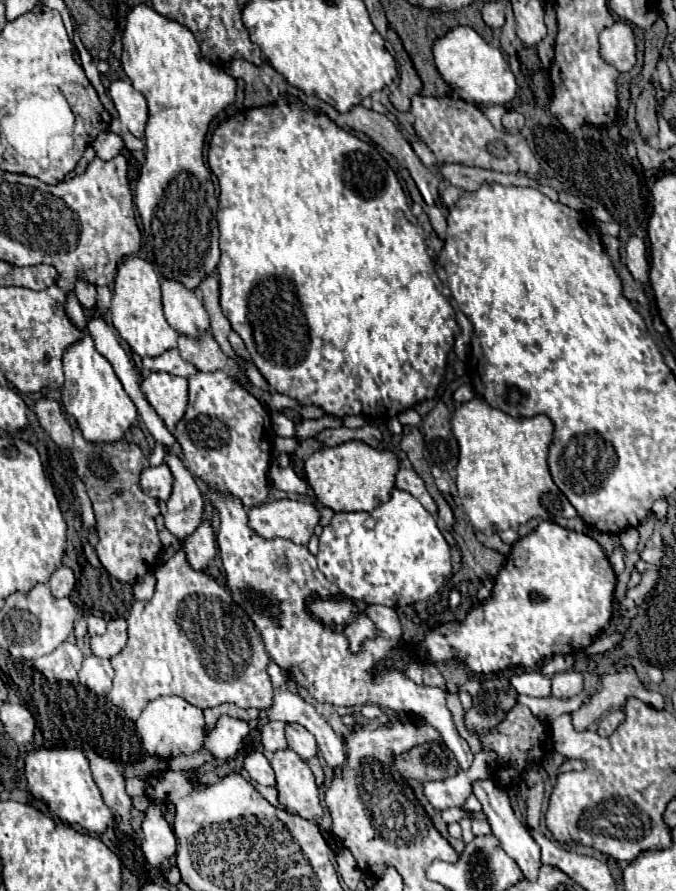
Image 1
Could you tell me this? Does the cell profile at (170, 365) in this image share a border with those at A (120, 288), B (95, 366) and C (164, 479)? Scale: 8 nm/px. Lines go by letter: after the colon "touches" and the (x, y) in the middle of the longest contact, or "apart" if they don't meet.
A: touches (158, 355)
B: apart
C: apart

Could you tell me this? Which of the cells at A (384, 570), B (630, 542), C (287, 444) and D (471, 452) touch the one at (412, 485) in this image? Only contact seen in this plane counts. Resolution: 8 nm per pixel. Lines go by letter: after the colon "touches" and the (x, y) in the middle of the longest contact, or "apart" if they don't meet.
A: touches (417, 500)
B: apart
C: apart
D: apart

